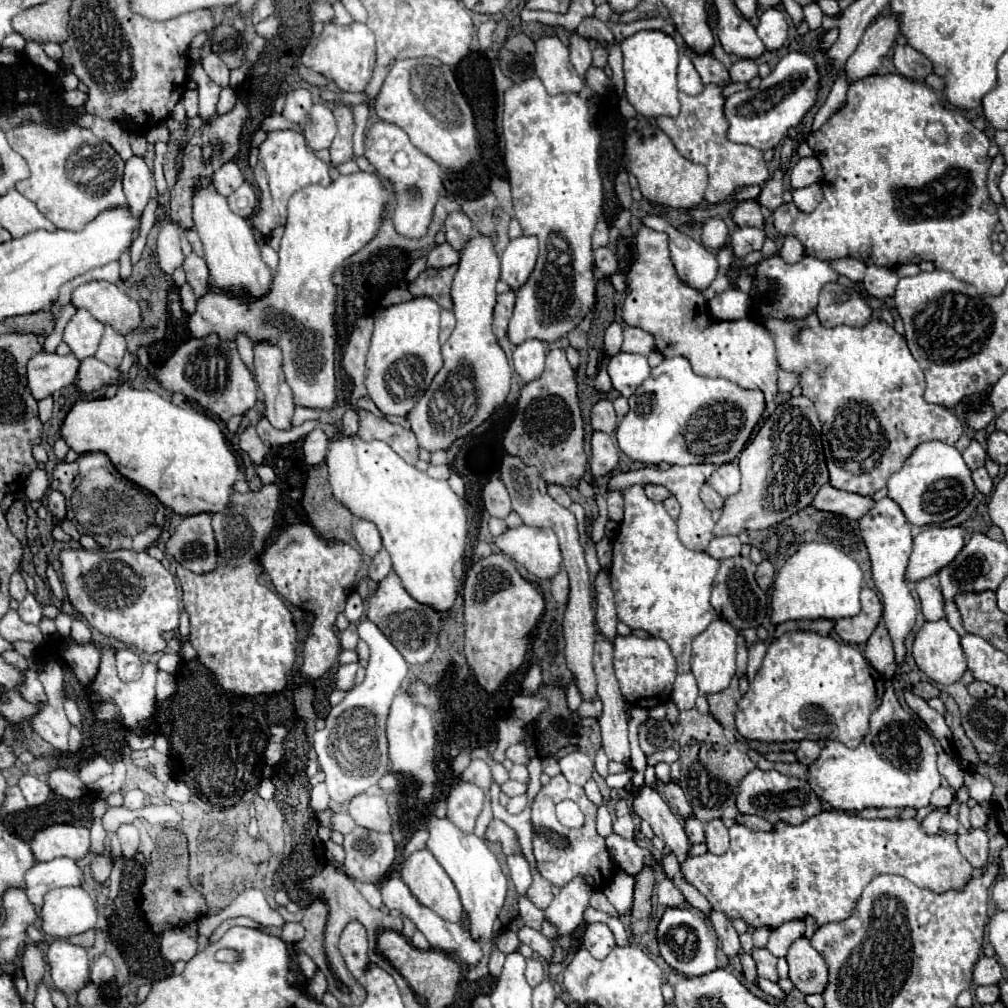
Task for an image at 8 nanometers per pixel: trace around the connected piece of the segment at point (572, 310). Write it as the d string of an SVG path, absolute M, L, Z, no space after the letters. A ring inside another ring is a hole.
M530 76L506 90L504 142L504 162L512 186L514 216L520 222L524 234L534 234L540 246L538 262L530 280L516 292L516 308L508 324L508 338L512 344L522 344L528 338L554 342L576 328L596 302L596 282L592 272L594 256L590 238L596 222L602 216L603 185L598 167L600 132L594 116L586 106L586 100L582 100L580 94L570 92L550 96L544 90L542 80Z

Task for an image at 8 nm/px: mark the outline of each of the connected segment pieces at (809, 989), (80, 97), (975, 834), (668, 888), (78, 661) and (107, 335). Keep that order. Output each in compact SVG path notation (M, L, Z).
M804 936L792 942L786 960L790 966L790 980L800 992L820 994L824 990L826 976L828 976L826 964Z
M72 90L72 92L66 92L64 94L64 102L72 108L80 108L86 104L86 92L80 92L80 90Z
M970 830L970 832L958 834L956 844L974 868L986 866L986 862L988 862L988 836L984 830Z
M664 878L658 886L656 886L656 894L658 894L658 902L662 906L682 906L684 904L684 896L680 894L680 890L668 880Z
M68 640L66 650L62 652L62 656L68 662L68 666L72 668L72 672L76 674L82 688L86 690L86 686L90 686L90 678L94 678L94 674L98 674L100 652L98 652L96 644L80 646L80 644Z
M106 326L102 342L100 342L98 350L96 350L96 358L106 362L108 366L120 366L124 352L126 352L124 336L118 334L112 326Z

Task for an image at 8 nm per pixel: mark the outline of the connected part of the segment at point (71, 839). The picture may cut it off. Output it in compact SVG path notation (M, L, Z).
M54 824L34 834L30 840L32 854L38 862L54 860L58 856L66 858L84 858L90 846L90 830L84 826Z

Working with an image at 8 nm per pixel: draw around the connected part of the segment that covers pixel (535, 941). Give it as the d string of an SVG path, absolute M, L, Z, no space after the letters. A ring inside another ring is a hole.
M524 926L524 928L520 928L520 930L518 930L518 938L520 938L520 942L524 942L524 944L532 946L532 950L536 950L536 952L538 952L538 954L548 962L548 964L552 964L554 948L552 948L550 940L548 940L548 938L544 938L538 930Z

